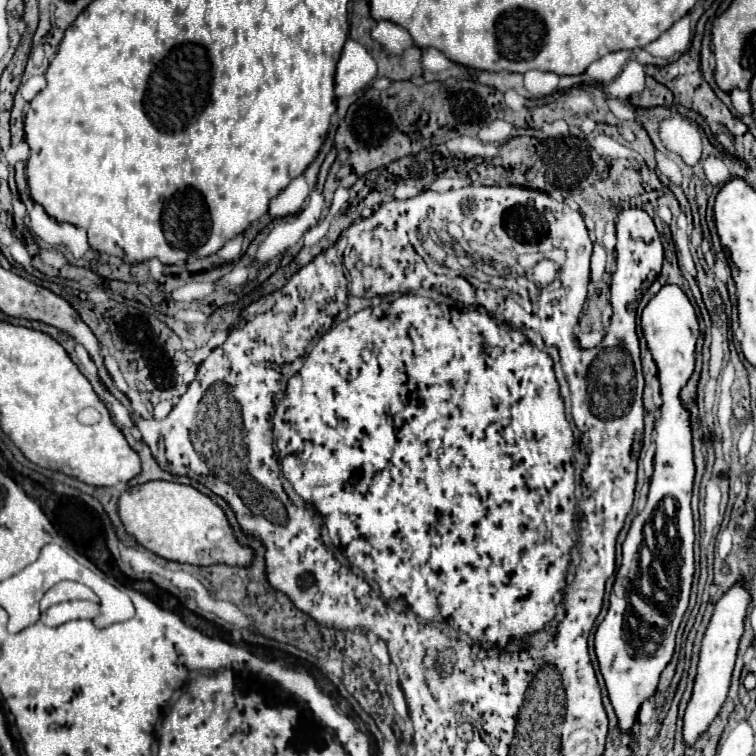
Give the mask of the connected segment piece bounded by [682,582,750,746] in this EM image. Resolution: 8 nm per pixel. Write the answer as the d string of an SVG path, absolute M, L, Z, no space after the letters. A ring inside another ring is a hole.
M738 582L716 604L714 616L712 616L712 620L710 620L710 624L708 624L708 628L704 632L692 698L690 698L690 702L686 706L686 712L684 712L682 736L684 736L686 746L694 746L698 736L718 716L718 712L720 712L720 708L722 708L722 704L724 704L724 700L728 696L732 668L734 668L734 660L736 660L736 650L738 650L740 636L744 632L744 616L746 616L748 602L750 602L750 594L742 586L742 582Z

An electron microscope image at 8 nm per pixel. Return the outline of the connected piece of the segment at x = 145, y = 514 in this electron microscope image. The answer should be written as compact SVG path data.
M162 480L132 486L120 496L118 514L126 532L160 558L194 566L228 564L238 568L246 568L254 560L254 550L236 540L224 510L192 486Z

